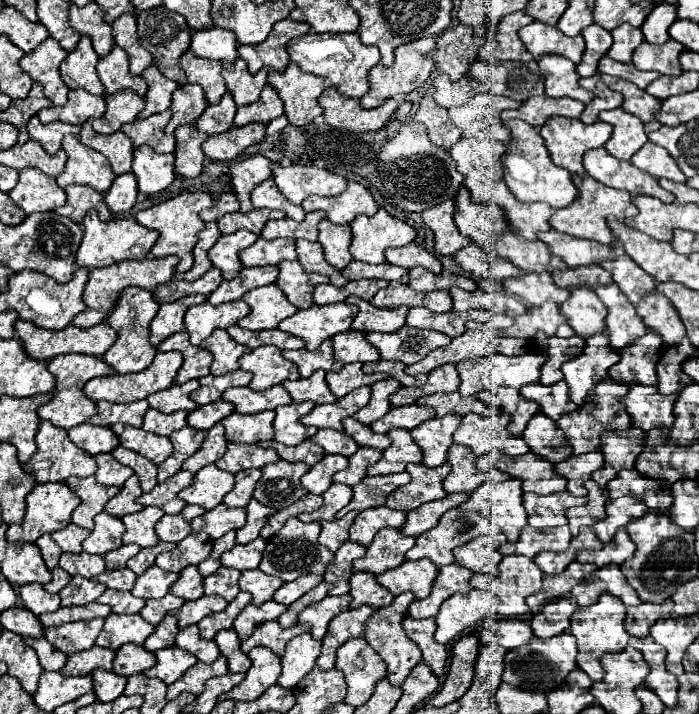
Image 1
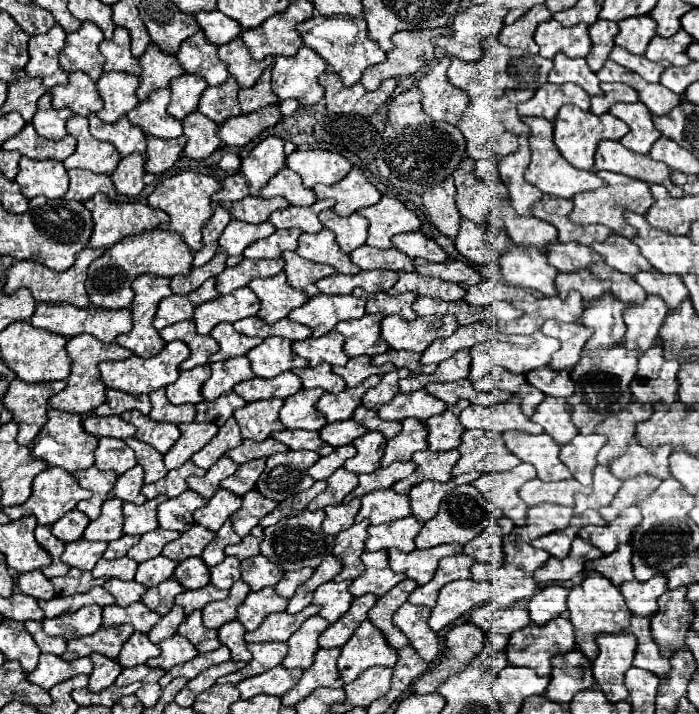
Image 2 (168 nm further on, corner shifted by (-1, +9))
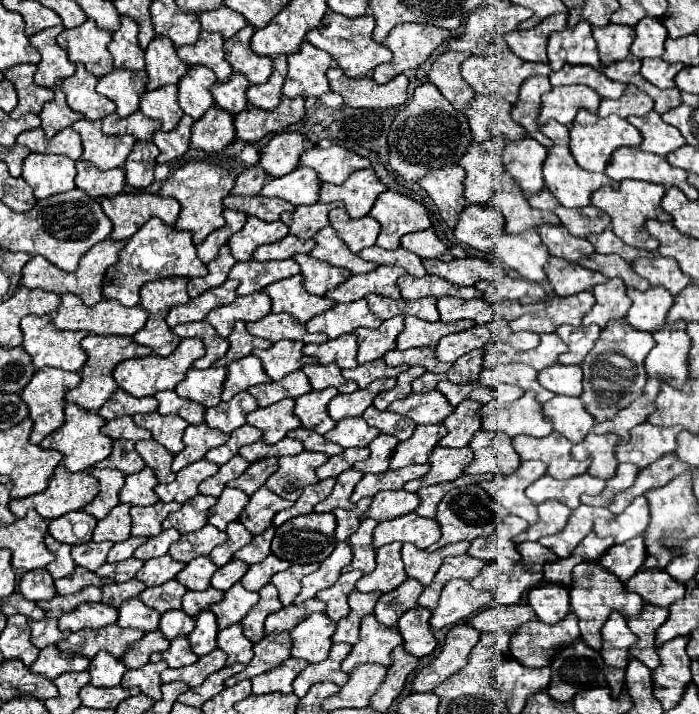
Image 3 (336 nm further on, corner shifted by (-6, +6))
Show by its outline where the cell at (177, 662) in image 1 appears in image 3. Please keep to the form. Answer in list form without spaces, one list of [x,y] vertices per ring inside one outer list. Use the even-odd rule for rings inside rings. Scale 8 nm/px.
[[[180,636],[180,638],[174,638],[170,642],[170,648],[168,650],[154,652],[150,656],[150,662],[158,662],[158,660],[166,660],[170,668],[182,668],[182,666],[194,664],[198,660],[198,656],[192,652],[192,646],[190,646],[188,638]]]

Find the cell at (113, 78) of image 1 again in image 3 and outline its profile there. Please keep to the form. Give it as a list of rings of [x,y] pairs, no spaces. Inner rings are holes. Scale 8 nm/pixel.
[[[120,16],[120,30],[112,34],[112,42],[108,46],[114,66],[128,68],[128,70],[142,70],[144,68],[144,50],[138,46],[138,24],[128,18]]]

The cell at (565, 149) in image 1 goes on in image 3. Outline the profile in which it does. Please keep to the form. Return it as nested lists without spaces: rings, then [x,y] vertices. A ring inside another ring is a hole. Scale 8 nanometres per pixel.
[[[580,110],[572,128],[570,128],[570,150],[578,162],[580,168],[590,170],[590,172],[604,172],[606,164],[610,160],[610,154],[622,146],[638,147],[642,142],[640,132],[628,122],[618,116],[608,116],[600,118],[596,114],[590,114],[588,110]]]

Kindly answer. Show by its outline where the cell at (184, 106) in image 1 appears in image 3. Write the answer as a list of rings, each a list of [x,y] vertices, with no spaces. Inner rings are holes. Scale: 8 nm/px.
[[[190,66],[188,72],[178,82],[178,102],[184,114],[194,120],[202,118],[202,114],[214,104],[210,86],[216,82],[216,74],[206,66]]]

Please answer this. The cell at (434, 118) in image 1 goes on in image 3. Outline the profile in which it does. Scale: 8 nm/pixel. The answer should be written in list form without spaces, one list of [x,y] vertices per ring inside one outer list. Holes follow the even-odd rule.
[[[448,50],[444,54],[440,54],[434,64],[432,70],[428,74],[428,80],[434,82],[438,86],[438,90],[442,92],[442,96],[456,108],[456,110],[466,110],[466,104],[474,98],[474,90],[470,88],[470,84],[462,78],[460,74],[460,64],[468,58],[466,52],[454,52]]]

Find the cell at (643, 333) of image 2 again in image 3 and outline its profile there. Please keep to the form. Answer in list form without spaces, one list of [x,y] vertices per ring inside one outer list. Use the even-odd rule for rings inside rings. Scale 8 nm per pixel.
[[[650,286],[644,292],[626,288],[626,292],[632,300],[632,306],[626,316],[626,320],[632,328],[652,332],[652,330],[658,330],[664,326],[666,314],[668,314],[672,300],[674,300],[666,288]]]

